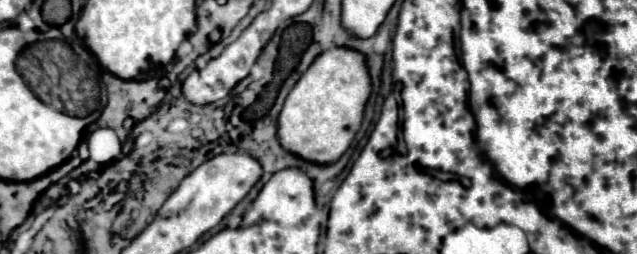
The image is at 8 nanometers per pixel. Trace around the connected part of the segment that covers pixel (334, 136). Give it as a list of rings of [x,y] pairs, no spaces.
[[[344,46],[322,52],[290,90],[278,116],[278,140],[282,148],[310,162],[336,162],[360,130],[370,94],[372,80],[362,52]]]

